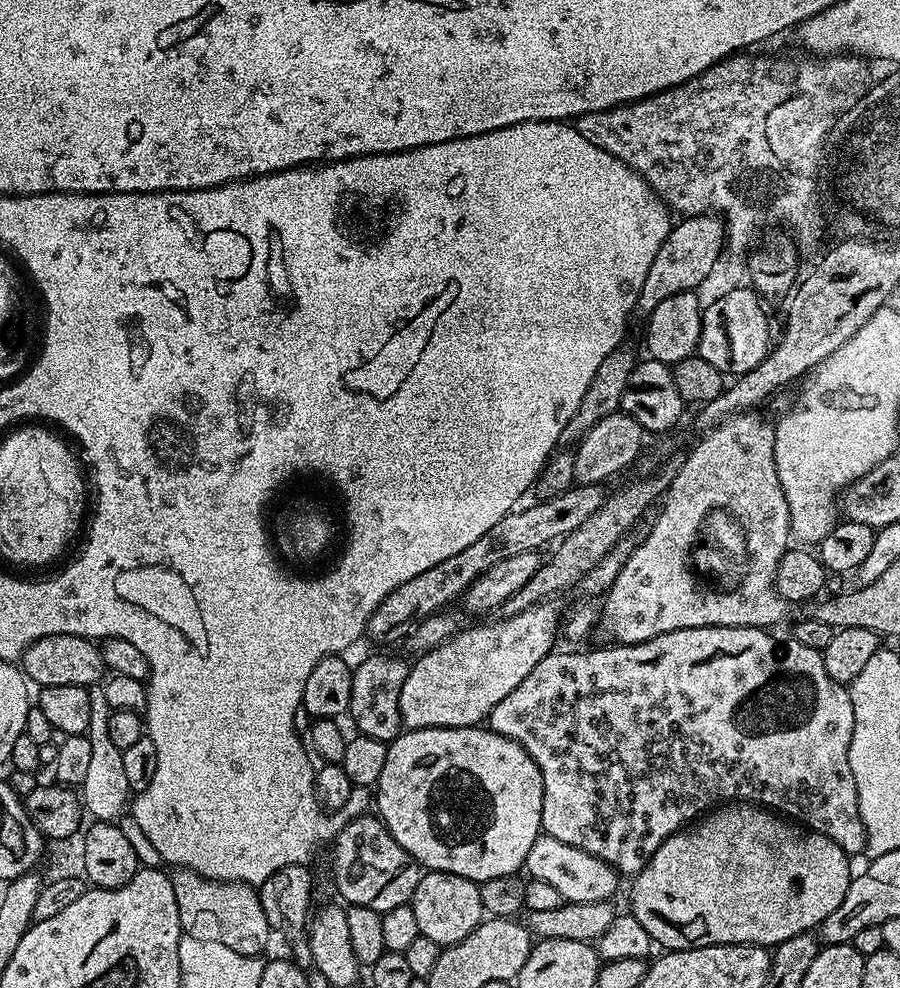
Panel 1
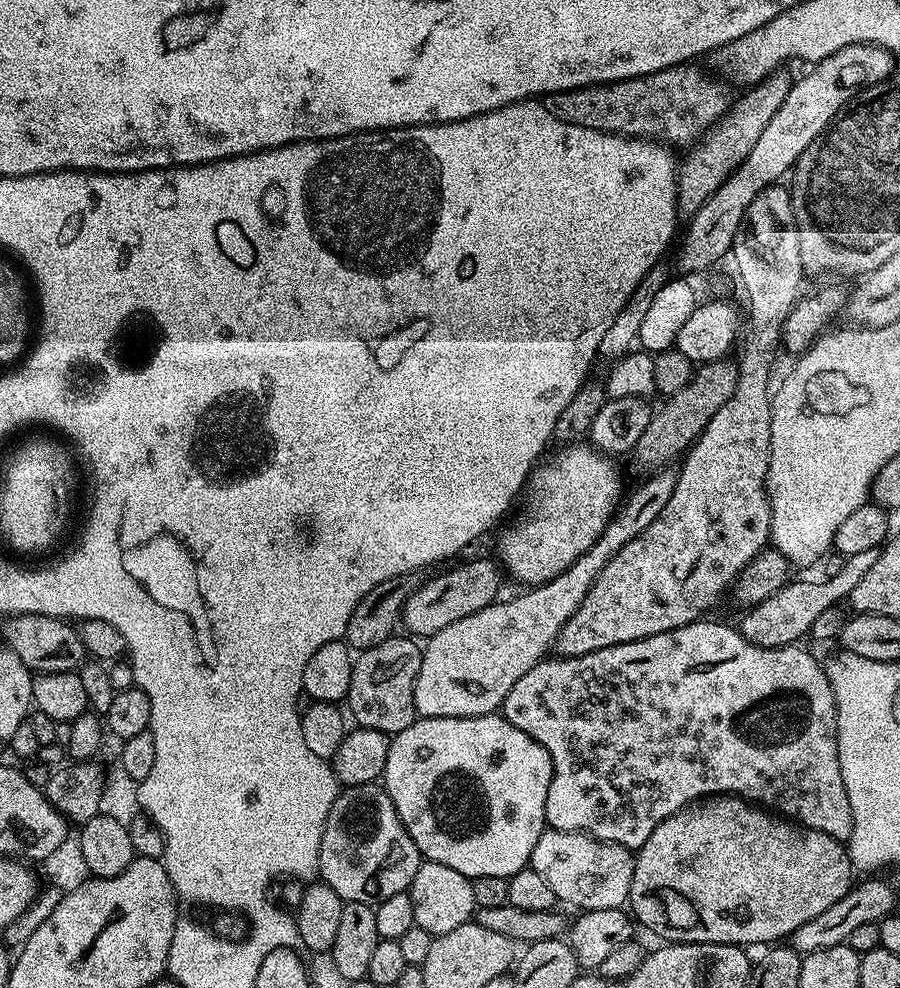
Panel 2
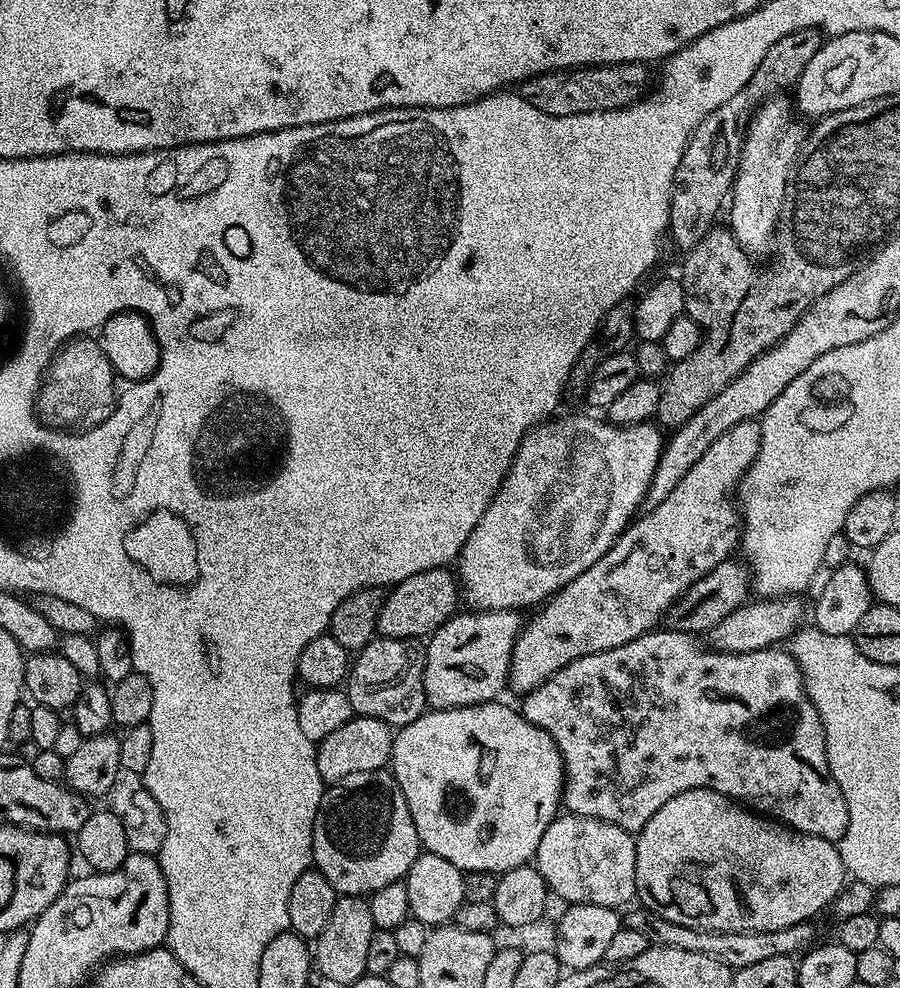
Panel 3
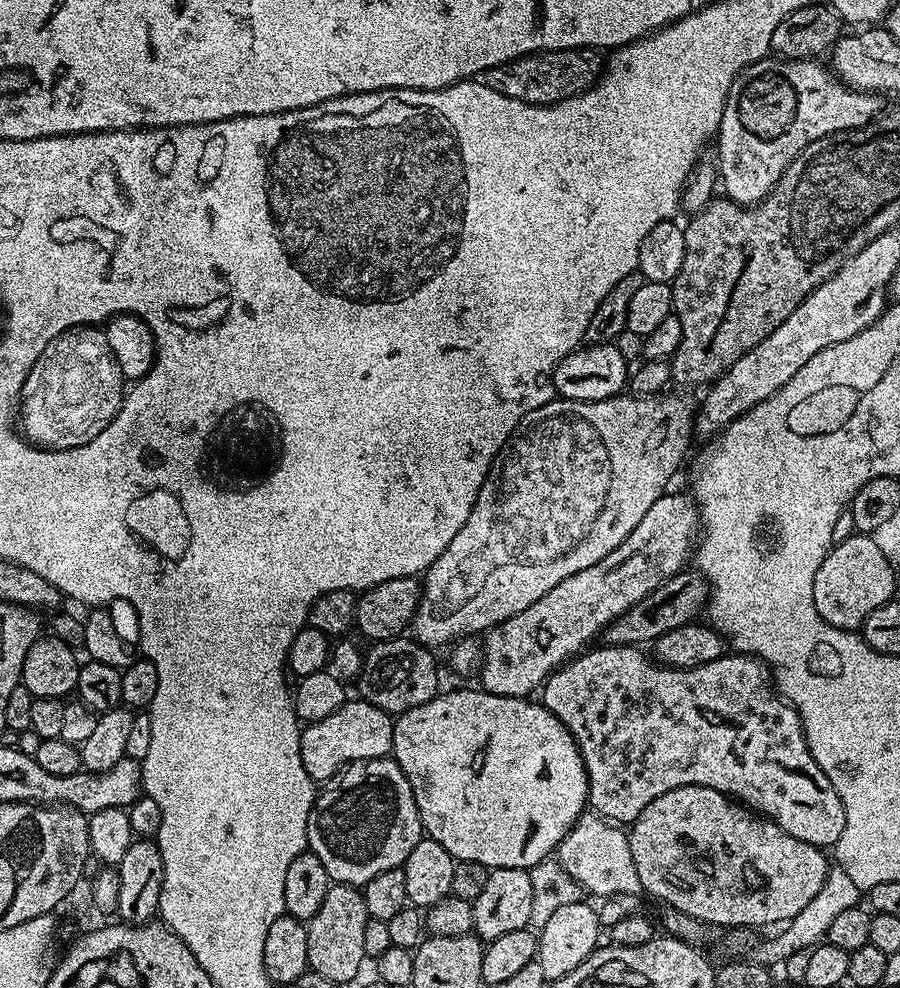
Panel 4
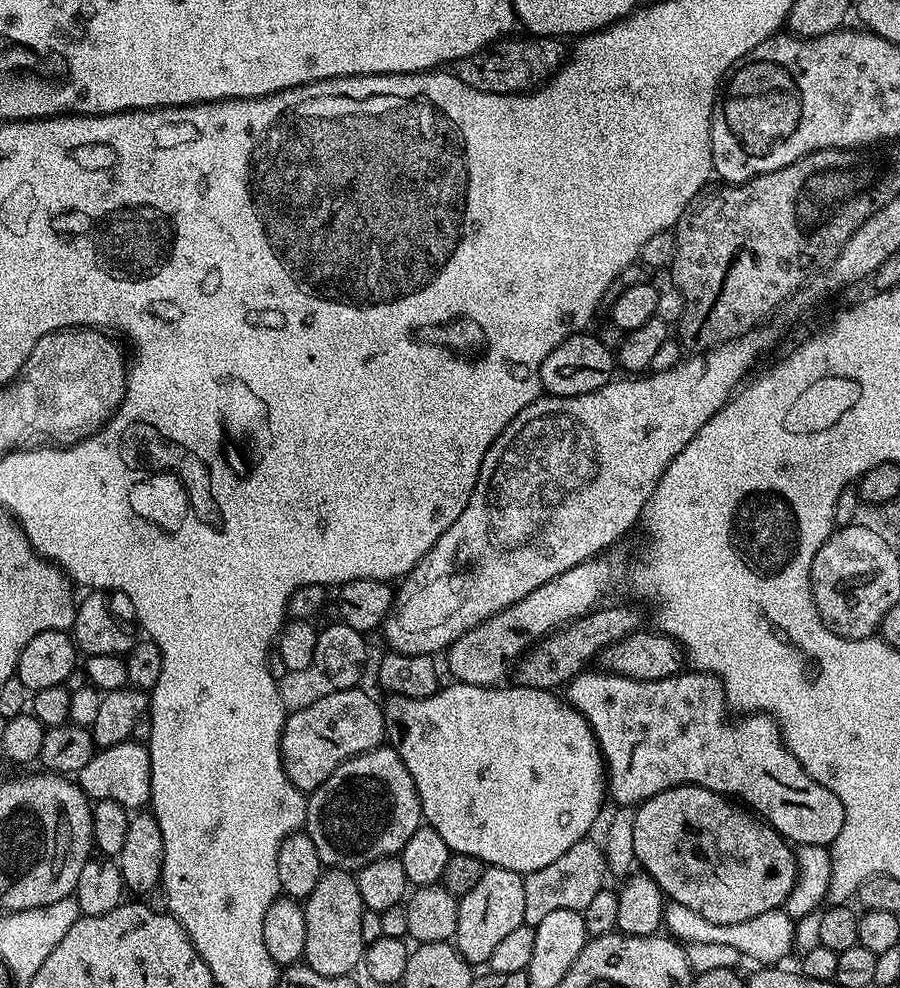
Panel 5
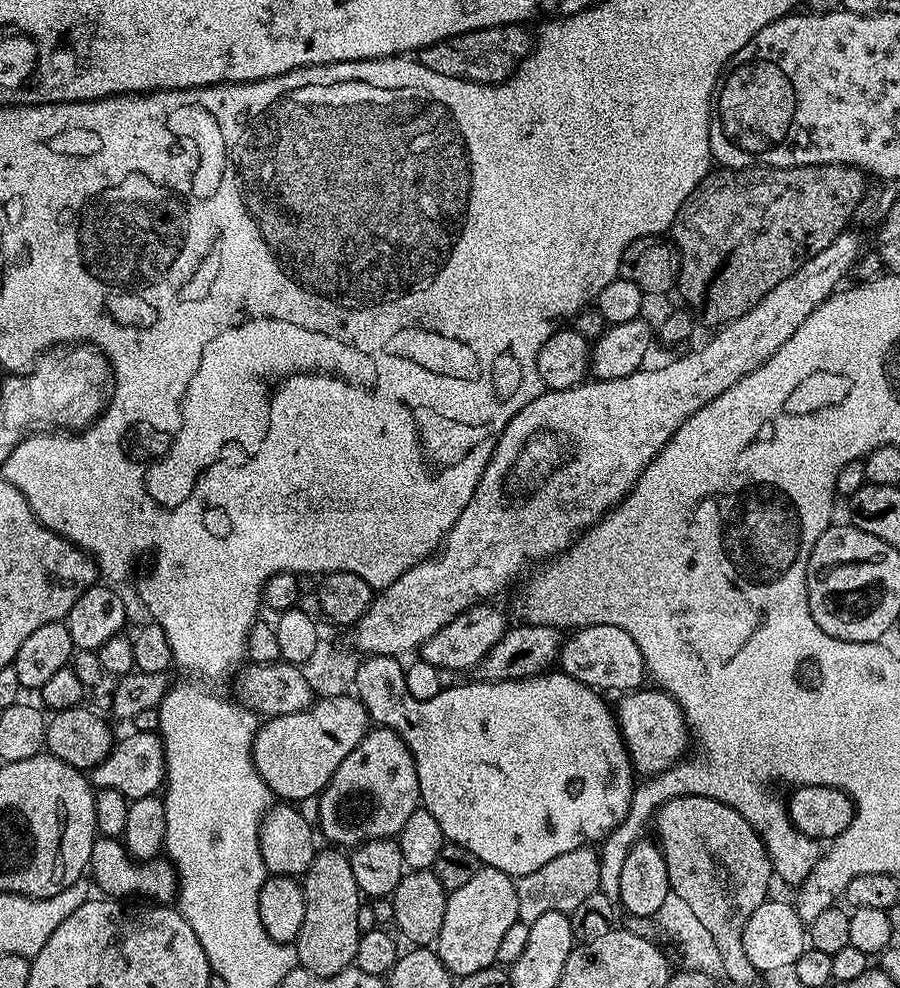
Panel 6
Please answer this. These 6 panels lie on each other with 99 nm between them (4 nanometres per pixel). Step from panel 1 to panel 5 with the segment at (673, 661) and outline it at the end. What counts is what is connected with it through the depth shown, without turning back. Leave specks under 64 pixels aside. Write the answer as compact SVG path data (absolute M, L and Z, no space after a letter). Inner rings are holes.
M684 670L661 680L635 680L619 672L580 672L566 685L566 699L590 726L604 758L606 792L616 806L639 806L667 788L697 784L721 796L743 802L775 832L793 845L831 845L842 829L844 807L826 786L814 782L790 754L780 734L780 725L767 714L744 714L740 720L724 720L724 685L710 672Z

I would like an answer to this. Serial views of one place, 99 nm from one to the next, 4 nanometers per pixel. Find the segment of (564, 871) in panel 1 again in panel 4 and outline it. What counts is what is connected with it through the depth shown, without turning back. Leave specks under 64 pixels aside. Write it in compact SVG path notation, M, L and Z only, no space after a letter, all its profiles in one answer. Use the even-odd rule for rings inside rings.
M599 814L579 816L572 829L562 838L554 856L574 882L580 884L585 893L593 892L596 898L637 894L641 891L634 854L630 854L627 831Z

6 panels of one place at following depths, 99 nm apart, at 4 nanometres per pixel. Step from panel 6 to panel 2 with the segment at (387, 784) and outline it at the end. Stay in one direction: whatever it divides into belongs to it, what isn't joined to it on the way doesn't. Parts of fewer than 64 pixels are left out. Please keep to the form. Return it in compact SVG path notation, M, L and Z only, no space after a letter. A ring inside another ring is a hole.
M379 783L360 784L356 788L345 787L337 796L332 804L330 814L326 818L326 826L322 830L322 850L320 851L320 874L319 879L330 885L339 896L346 902L362 902L363 904L371 904L373 906L386 902L386 898L394 898L394 894L402 894L408 892L414 882L414 874L418 874L422 857L418 846L414 846L414 838L410 838L410 834L406 830L406 826L402 826L402 822L398 818L398 810L394 810L394 802L390 802L387 790Z

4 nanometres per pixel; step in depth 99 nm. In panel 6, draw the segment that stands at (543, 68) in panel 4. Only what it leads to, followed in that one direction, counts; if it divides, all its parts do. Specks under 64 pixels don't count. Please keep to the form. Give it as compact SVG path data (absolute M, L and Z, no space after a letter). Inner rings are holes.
M505 24L503 28L483 28L434 42L420 49L418 59L422 66L446 78L462 78L475 84L502 84L525 60L534 47L534 36L527 27Z

